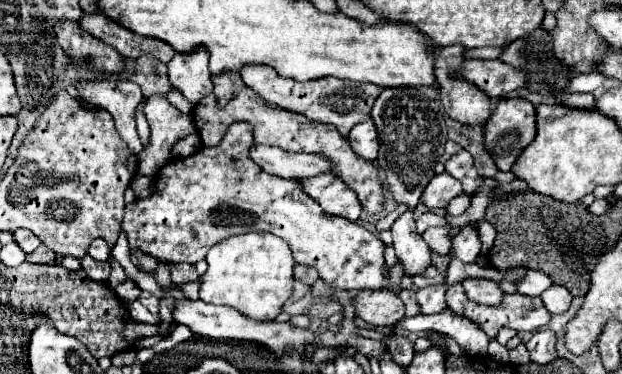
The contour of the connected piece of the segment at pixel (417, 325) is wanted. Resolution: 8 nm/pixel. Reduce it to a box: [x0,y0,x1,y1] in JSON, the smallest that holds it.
[400,309,490,355]

